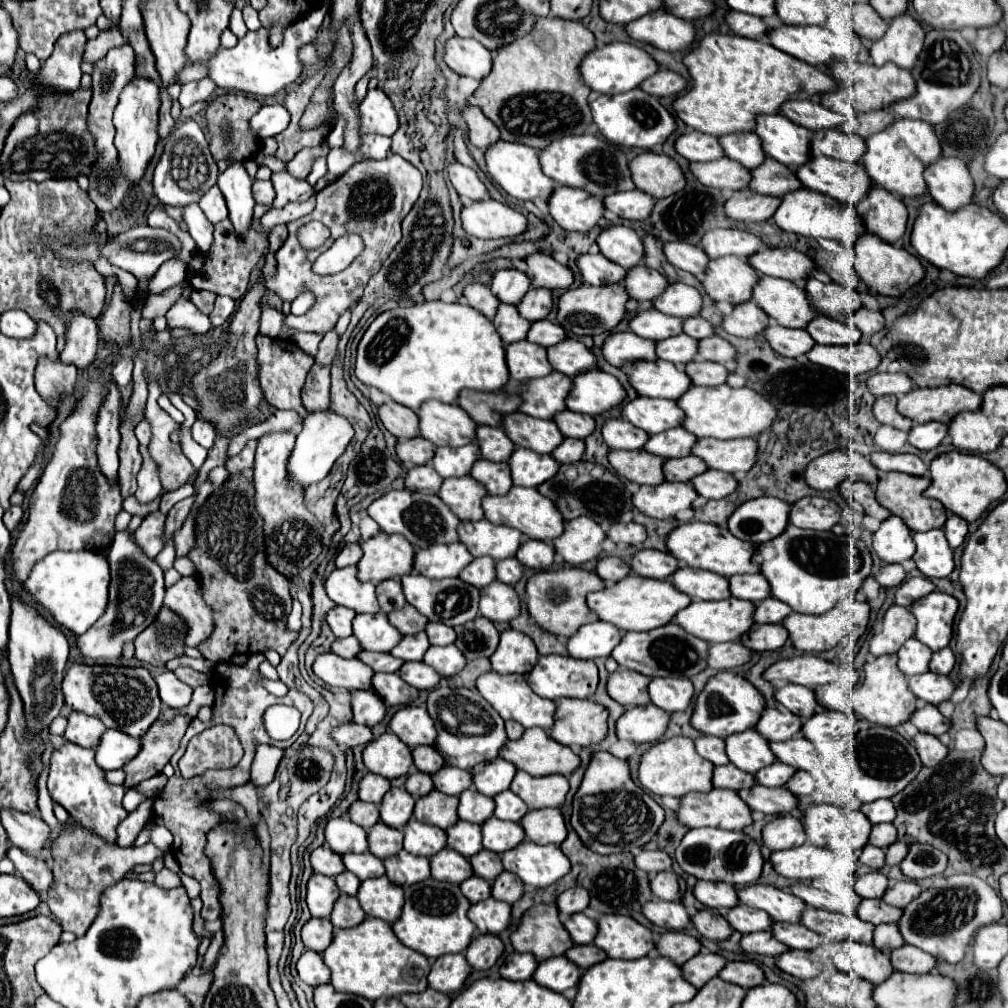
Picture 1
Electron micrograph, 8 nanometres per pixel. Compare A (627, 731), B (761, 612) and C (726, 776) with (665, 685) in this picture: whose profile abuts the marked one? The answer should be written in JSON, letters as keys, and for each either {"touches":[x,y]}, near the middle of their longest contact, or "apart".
{"A":{"touches":[659,708]},"B":"apart","C":"apart"}

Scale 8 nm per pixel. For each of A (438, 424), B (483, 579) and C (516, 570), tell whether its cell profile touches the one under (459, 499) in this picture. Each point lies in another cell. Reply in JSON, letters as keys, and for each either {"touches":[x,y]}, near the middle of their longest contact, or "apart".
{"A":"apart","B":"apart","C":"apart"}

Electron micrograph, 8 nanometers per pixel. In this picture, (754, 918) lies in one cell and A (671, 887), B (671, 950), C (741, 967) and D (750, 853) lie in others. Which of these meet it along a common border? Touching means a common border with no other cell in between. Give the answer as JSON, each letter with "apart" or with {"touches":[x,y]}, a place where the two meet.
{"A":"apart","B":"apart","C":"apart","D":"apart"}

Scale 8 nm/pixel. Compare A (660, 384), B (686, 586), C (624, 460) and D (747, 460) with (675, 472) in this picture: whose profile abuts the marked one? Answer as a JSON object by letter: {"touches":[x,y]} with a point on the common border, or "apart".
{"A":"apart","B":"apart","C":{"touches":[662,470]},"D":{"touches":[700,458]}}

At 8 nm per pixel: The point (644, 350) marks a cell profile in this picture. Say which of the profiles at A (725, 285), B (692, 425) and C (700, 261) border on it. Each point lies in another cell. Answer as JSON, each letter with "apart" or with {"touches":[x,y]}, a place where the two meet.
{"A":"apart","B":"apart","C":"apart"}

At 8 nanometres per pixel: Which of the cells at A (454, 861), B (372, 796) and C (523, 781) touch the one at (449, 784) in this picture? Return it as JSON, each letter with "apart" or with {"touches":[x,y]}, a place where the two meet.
{"A":"apart","B":"apart","C":"apart"}

